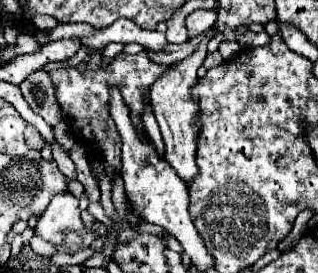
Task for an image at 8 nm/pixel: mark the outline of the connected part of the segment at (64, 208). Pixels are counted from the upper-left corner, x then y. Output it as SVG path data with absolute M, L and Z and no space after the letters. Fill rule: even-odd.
M59 193L39 217L35 233L47 241L61 245L67 231L83 231L79 217L79 199L73 193Z

